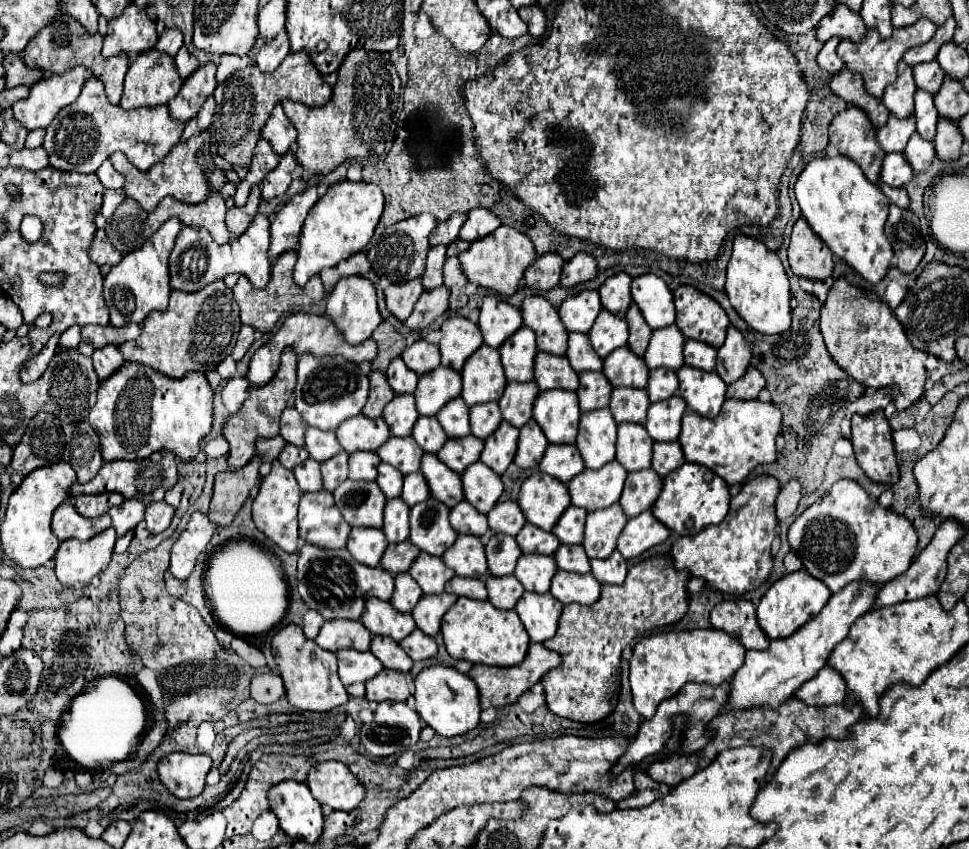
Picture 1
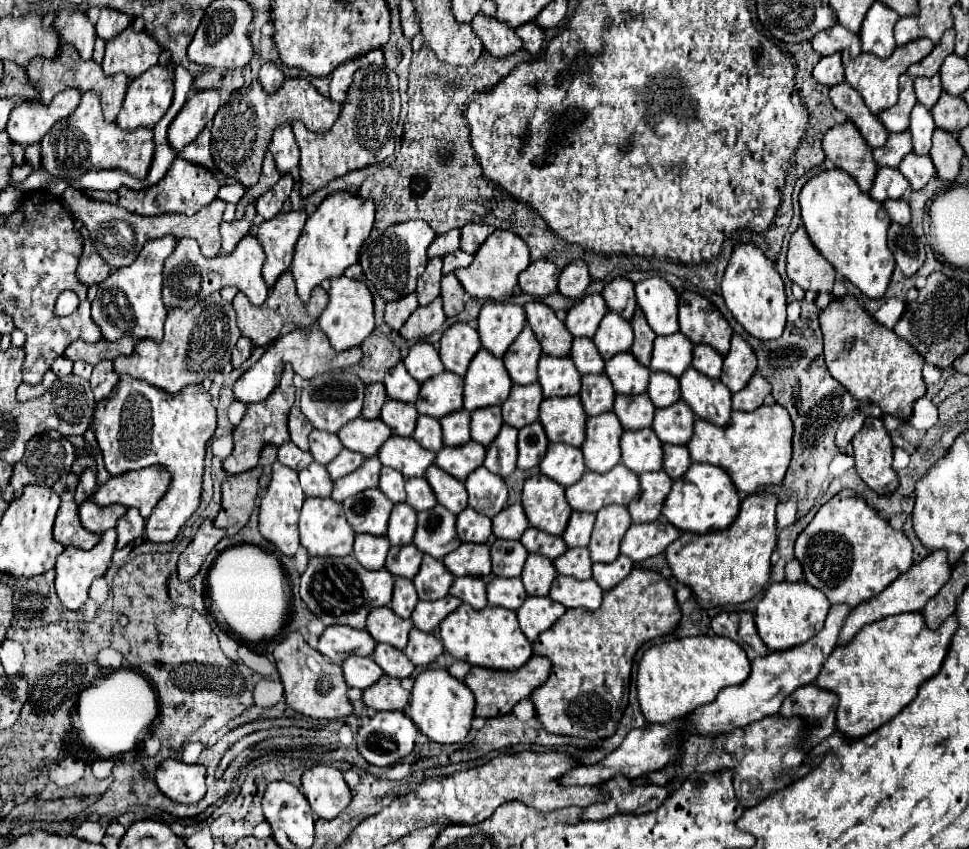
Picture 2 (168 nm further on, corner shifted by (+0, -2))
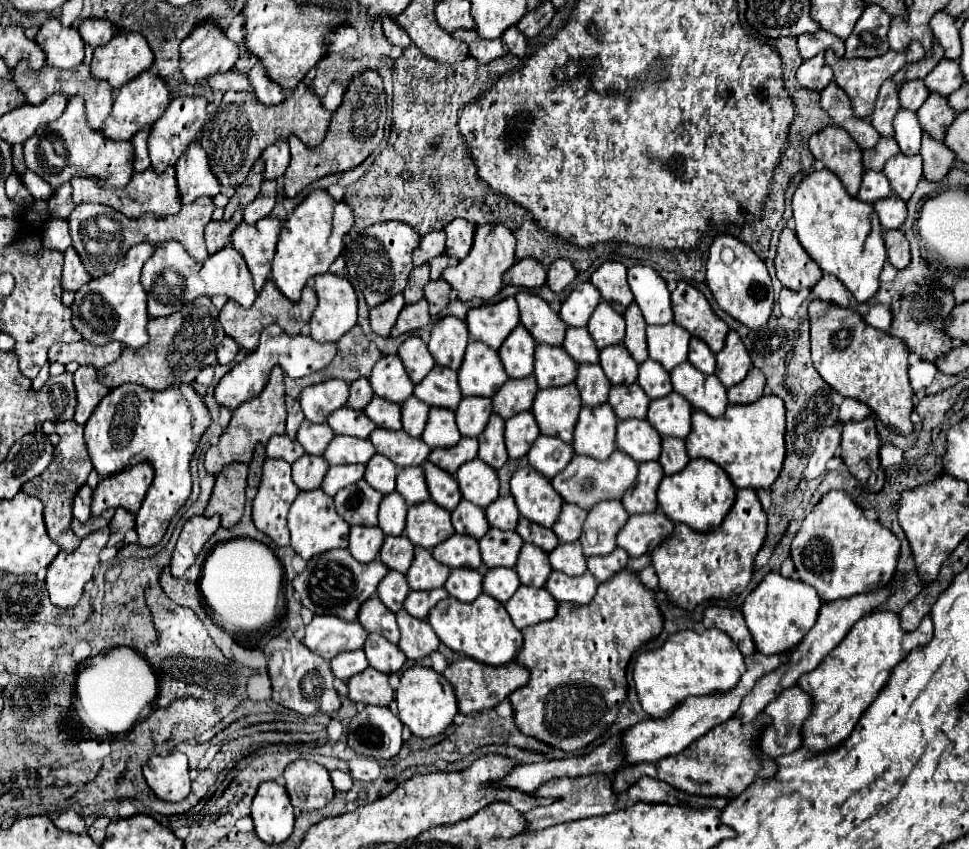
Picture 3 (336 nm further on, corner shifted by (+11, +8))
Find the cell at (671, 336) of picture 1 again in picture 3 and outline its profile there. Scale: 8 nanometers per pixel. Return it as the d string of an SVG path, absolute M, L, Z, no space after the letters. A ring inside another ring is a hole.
M648 325L646 337L650 359L658 361L666 371L672 371L676 365L688 359L688 341L692 335L680 325Z

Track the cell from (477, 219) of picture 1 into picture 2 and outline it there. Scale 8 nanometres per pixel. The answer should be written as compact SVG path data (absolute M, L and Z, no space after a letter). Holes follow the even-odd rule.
M469 223L461 229L461 249L465 253L475 253L481 243L493 233L495 229L491 225L483 225L483 223Z

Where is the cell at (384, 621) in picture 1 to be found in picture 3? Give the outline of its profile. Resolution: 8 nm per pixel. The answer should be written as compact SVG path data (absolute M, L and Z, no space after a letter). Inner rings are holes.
M372 597L366 603L362 603L358 621L368 633L380 633L390 643L398 643L400 639L400 631L398 631L394 613L388 611L388 607L384 607L384 603L380 603L378 597Z

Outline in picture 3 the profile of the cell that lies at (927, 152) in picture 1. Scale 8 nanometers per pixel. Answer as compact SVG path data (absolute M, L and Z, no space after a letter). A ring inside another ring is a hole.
M898 153L892 159L888 159L888 163L884 165L884 173L892 185L892 191L904 201L908 201L918 181L922 179L922 159L920 155Z

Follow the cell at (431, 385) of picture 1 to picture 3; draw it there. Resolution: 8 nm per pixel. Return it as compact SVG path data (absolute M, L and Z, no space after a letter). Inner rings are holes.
M436 365L416 387L414 387L414 395L428 403L430 407L446 407L446 409L456 409L462 393L458 387L458 379L456 379L456 371L448 369L448 367L440 367Z

